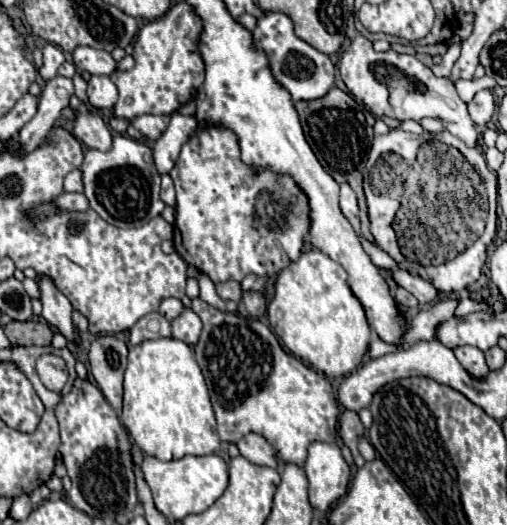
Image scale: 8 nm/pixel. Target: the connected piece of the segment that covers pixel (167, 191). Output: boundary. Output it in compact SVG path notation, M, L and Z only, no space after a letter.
M170 175L162 177L162 193L160 193L160 197L162 197L162 201L166 205L170 205L170 207L176 205L176 193L174 193L174 185L172 185Z

